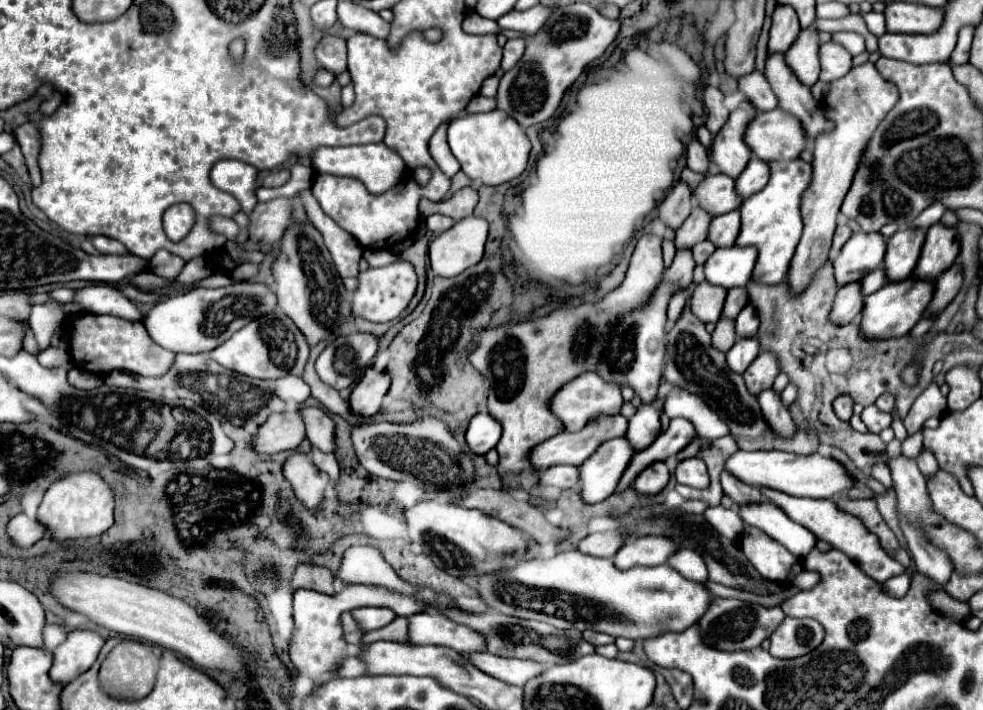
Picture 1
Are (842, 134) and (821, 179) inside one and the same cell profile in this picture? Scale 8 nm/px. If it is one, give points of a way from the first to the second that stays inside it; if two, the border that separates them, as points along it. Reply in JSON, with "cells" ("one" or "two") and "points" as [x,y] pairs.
{"cells":"one","points":[[831,156]]}

